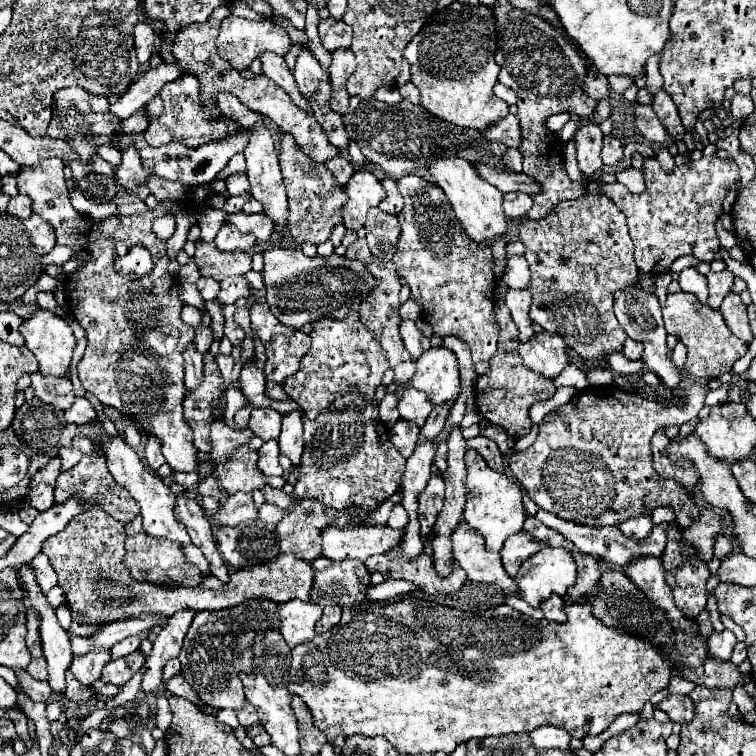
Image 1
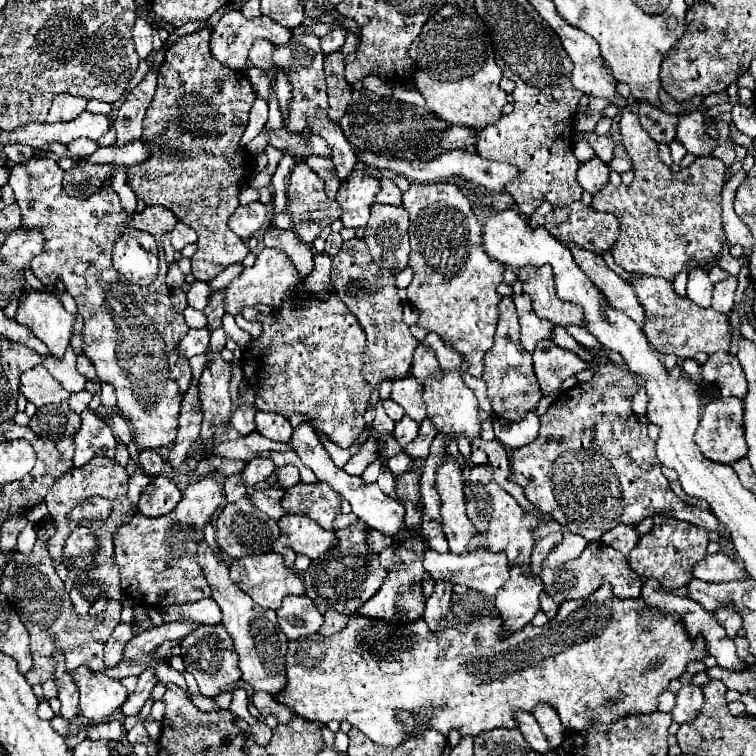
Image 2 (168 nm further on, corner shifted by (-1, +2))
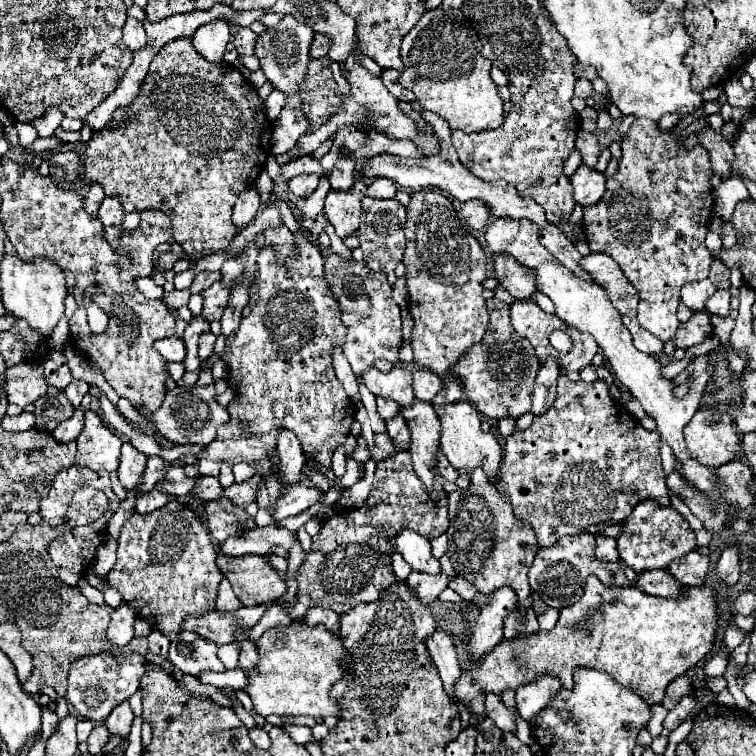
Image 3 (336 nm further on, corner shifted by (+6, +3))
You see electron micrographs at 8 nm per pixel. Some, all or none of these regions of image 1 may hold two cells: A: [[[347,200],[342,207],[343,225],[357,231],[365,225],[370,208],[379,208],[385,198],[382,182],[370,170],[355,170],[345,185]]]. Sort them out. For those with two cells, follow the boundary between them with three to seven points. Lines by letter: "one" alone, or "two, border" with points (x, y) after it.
A: one

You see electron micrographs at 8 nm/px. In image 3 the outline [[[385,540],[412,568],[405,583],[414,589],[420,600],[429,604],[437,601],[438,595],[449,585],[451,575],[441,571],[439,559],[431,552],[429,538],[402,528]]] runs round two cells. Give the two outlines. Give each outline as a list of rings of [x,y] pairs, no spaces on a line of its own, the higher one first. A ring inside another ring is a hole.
[[[402,528],[398,533],[385,537],[385,540],[410,564],[412,571],[431,575],[441,572],[439,559],[434,558],[431,552],[429,538],[409,528]]]
[[[412,571],[405,583],[408,584],[420,600],[429,604],[437,601],[438,595],[449,585],[451,575],[444,571],[434,573],[433,575],[426,572]]]

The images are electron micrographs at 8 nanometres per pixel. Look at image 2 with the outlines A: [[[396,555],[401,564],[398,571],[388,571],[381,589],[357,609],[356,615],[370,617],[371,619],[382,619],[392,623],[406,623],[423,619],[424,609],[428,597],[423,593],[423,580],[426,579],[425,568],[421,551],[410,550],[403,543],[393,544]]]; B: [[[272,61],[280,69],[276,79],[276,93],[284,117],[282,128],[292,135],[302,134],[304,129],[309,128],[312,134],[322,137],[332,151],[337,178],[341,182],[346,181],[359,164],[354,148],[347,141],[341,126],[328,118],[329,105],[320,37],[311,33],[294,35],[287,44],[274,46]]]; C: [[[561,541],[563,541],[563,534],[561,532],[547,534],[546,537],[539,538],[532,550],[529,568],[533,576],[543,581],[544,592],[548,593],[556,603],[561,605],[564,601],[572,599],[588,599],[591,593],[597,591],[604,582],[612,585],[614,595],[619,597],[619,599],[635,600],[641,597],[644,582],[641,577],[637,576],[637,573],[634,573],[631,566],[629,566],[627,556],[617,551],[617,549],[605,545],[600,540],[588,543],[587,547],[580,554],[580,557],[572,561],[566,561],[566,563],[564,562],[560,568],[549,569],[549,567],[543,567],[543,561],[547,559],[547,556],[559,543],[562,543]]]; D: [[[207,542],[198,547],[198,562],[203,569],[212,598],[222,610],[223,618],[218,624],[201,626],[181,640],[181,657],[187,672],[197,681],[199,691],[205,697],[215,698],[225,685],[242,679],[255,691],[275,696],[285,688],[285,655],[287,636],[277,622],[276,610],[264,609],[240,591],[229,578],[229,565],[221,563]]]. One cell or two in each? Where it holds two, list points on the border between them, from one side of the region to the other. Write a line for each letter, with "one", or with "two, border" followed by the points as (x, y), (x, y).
A: one
B: two, border (280, 70), (286, 75), (291, 87), (287, 112), (284, 117)
C: one
D: two, border (219, 622), (230, 636), (237, 655), (237, 664), (242, 678)

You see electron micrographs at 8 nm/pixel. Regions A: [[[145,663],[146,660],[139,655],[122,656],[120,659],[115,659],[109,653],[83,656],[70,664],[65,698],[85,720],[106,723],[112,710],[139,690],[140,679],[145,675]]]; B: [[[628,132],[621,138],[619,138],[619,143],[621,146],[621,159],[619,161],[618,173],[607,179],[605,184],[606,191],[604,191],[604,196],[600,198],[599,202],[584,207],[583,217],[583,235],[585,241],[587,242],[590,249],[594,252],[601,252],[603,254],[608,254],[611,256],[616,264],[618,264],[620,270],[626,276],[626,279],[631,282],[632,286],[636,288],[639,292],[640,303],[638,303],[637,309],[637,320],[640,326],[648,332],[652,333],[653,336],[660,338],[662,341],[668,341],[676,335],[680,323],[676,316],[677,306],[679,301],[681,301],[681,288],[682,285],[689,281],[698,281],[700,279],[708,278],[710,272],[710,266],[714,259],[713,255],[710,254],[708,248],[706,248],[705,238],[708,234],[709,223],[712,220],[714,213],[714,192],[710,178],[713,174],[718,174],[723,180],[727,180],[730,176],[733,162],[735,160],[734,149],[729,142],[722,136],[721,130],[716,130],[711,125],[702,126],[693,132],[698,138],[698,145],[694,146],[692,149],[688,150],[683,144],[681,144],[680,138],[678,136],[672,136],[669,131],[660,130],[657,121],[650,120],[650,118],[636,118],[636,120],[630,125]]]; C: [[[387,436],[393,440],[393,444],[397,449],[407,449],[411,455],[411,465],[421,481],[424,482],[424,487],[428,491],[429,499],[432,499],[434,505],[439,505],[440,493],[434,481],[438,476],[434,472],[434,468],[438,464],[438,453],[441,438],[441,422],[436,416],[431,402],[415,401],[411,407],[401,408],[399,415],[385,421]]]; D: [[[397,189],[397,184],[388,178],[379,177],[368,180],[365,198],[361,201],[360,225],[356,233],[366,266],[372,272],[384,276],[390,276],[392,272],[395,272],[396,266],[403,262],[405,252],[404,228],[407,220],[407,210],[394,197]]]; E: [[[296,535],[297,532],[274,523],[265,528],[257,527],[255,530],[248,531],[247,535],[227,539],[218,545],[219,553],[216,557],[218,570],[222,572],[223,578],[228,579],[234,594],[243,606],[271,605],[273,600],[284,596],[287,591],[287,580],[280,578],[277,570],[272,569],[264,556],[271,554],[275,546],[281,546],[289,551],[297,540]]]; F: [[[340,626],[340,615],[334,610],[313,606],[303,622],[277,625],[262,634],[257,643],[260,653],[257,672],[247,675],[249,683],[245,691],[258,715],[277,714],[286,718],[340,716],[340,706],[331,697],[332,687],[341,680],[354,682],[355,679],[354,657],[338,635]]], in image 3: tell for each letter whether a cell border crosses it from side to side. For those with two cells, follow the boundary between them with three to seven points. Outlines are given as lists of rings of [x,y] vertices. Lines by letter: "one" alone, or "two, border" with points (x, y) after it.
A: one
B: two, border (698, 145), (702, 146), (709, 155), (710, 164), (715, 173)
C: two, border (399, 415), (406, 420), (410, 433), (407, 449)
D: two, border (365, 197), (379, 198), (393, 197)
E: two, border (219, 552), (225, 555), (259, 554), (263, 556)
F: two, border (303, 622), (313, 626), (320, 624), (331, 633), (337, 635)

